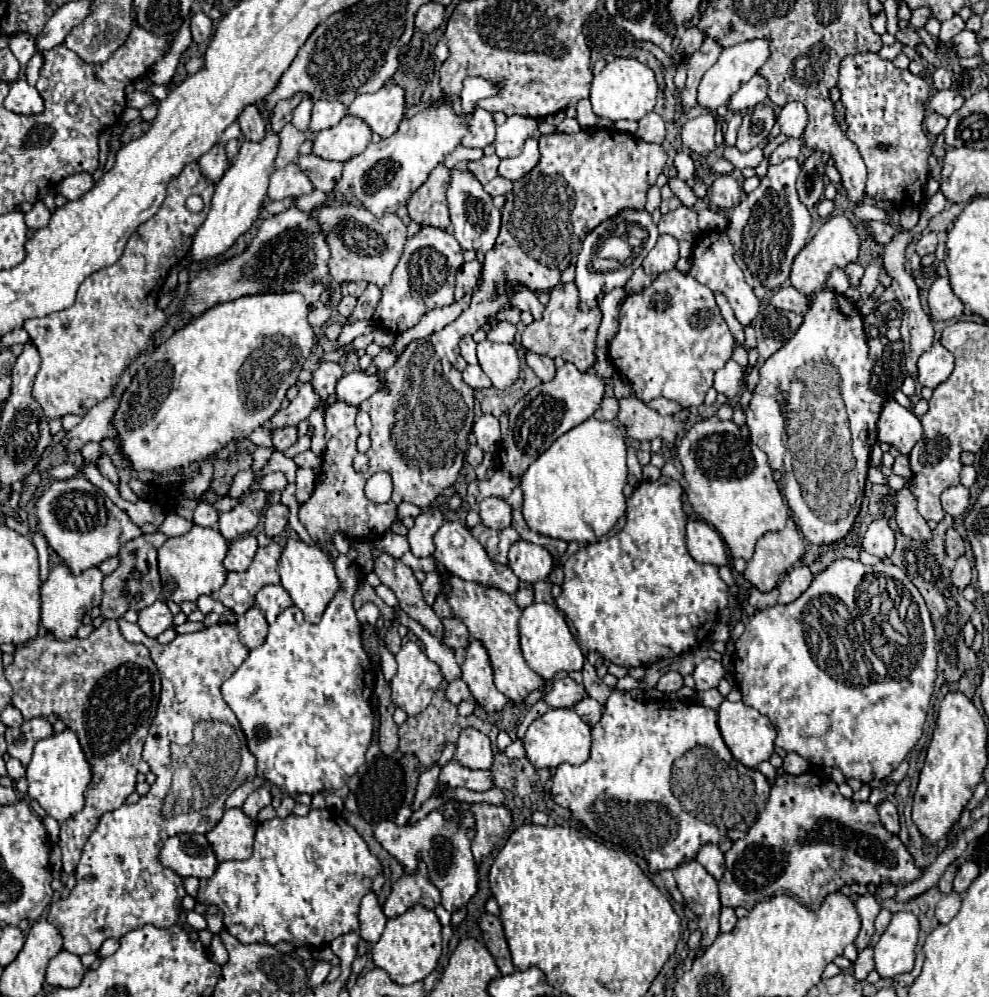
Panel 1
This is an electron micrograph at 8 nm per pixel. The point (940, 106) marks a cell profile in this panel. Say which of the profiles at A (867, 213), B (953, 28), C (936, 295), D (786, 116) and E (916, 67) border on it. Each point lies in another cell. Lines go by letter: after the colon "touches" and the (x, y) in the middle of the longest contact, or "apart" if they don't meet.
A: apart
B: apart
C: apart
D: apart
E: apart

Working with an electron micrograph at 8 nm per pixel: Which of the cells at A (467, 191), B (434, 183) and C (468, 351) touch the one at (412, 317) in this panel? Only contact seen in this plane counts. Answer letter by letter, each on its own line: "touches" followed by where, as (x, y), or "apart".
A: touches (457, 241)
B: touches (437, 228)
C: apart

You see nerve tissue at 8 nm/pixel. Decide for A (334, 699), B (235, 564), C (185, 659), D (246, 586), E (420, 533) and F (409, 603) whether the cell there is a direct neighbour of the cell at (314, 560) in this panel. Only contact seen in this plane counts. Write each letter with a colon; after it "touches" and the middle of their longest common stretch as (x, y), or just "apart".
A: touches (328, 602)
B: apart
C: apart
D: touches (278, 562)
E: apart
F: apart

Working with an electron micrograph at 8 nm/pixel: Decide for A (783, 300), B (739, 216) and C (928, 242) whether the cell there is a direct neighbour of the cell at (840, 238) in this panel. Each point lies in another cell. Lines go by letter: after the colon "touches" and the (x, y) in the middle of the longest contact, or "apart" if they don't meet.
A: touches (798, 289)
B: touches (794, 260)
C: apart

